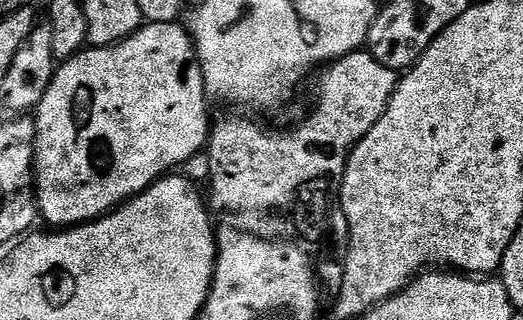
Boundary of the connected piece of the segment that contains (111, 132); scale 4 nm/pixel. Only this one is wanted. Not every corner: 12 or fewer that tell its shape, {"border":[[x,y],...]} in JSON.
{"border":[[148,22],[56,67],[36,209],[111,214],[207,147],[192,35]]}

